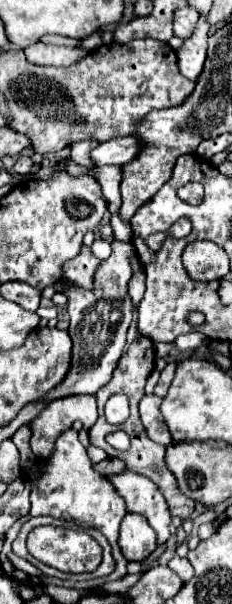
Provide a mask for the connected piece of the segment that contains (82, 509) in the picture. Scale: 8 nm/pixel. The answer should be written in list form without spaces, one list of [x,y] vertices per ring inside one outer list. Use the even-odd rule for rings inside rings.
[[[68,429],[66,433],[62,433],[62,437],[56,443],[56,453],[50,459],[46,459],[44,463],[34,465],[28,475],[32,481],[32,495],[30,495],[32,511],[36,515],[52,515],[52,517],[40,517],[42,525],[74,527],[74,523],[62,521],[62,519],[74,519],[78,523],[86,523],[86,527],[98,529],[108,539],[108,543],[102,545],[104,559],[96,571],[84,573],[84,575],[70,575],[70,573],[62,573],[62,571],[56,571],[56,569],[46,565],[44,573],[50,577],[72,579],[72,581],[86,581],[86,579],[106,577],[106,575],[108,575],[106,581],[122,579],[126,575],[126,563],[128,561],[124,559],[124,555],[120,553],[120,547],[118,547],[118,529],[120,529],[122,517],[128,513],[126,503],[118,493],[114,493],[114,487],[100,473],[96,473],[92,469],[92,461],[86,455],[86,447],[78,441],[78,433],[74,429]],[[110,545],[112,545],[112,553],[110,553]],[[114,559],[116,559],[116,571],[114,571]]]

